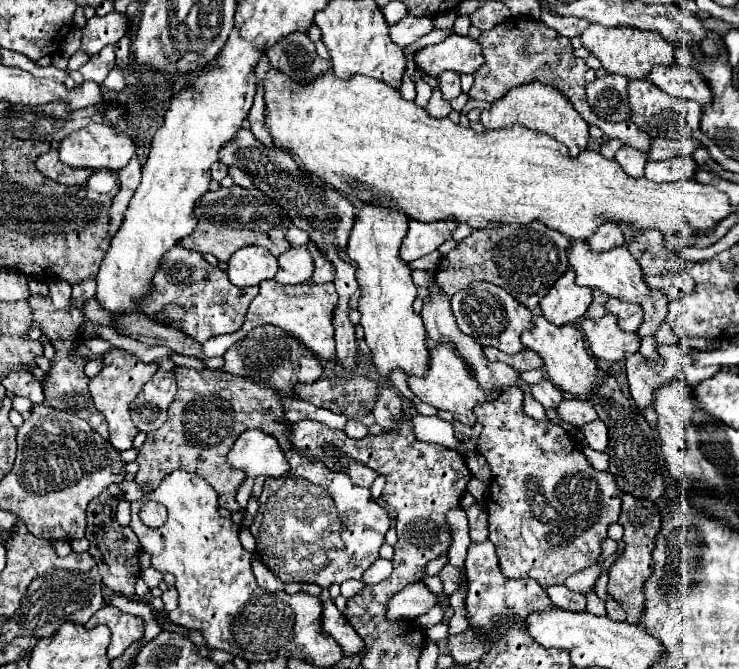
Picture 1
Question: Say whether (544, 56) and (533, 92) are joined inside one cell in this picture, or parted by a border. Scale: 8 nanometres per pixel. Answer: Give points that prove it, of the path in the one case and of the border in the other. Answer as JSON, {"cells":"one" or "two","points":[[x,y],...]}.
{"cells":"two","points":[[492,104],[495,101],[502,100],[514,88],[538,81],[540,84],[558,89],[571,102],[572,108],[575,108],[576,112],[590,125]]}

